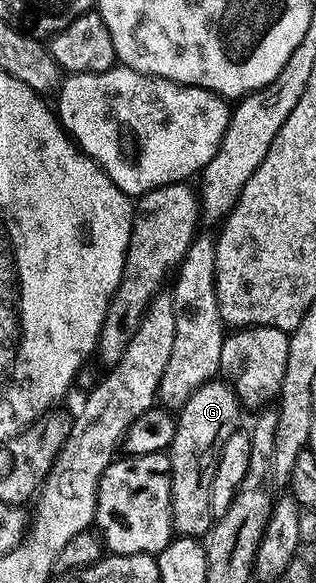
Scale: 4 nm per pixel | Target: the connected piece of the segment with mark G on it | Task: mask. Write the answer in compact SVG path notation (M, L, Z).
M215 378L210 383L200 386L184 402L184 406L177 409L178 425L168 449L170 458L170 513L174 519L174 532L178 536L193 536L202 538L209 533L216 517L212 510L212 478L216 478L216 466L220 462L220 450L224 450L224 442L233 432L239 431L238 419L244 415L244 409L238 402L238 395L233 387L221 379Z

